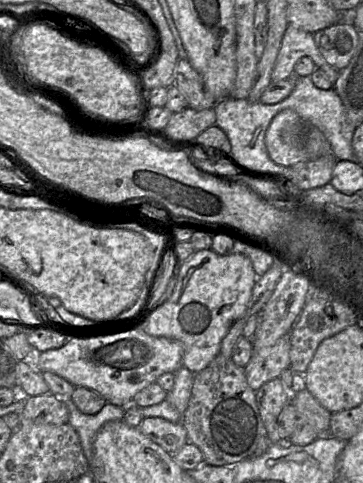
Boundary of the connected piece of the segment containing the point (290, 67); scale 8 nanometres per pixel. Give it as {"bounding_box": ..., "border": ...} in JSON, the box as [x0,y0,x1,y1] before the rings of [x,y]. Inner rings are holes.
{"bounding_box":[271,24,340,88],"border":[[[288,24],[283,35],[281,46],[272,70],[271,81],[279,81],[293,77],[295,64],[300,58],[304,56],[310,57],[315,63],[316,68],[322,69],[327,74],[334,88],[334,84],[338,79],[340,70],[337,70],[336,68],[329,65],[326,62],[326,60],[322,57],[322,55],[316,47],[315,41],[313,39],[313,33],[306,32],[292,24]]]}

